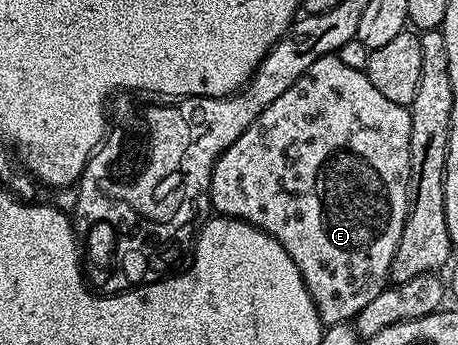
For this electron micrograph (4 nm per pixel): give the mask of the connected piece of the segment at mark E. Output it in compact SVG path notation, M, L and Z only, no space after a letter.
M334 54L313 61L313 65L309 65L307 72L296 83L289 85L289 89L285 89L285 93L281 93L281 97L277 97L277 101L273 101L273 105L269 105L265 109L265 113L261 113L261 117L257 117L257 121L253 121L253 125L249 125L245 129L245 133L241 133L241 137L237 137L237 141L233 141L233 145L229 145L229 149L225 149L219 154L219 159L211 170L209 203L212 208L216 207L219 215L228 215L231 219L244 219L245 222L260 227L262 231L271 235L283 246L285 253L289 253L289 257L293 257L297 269L301 269L301 277L313 297L319 319L323 324L330 325L351 323L355 316L361 313L361 309L365 309L365 305L369 305L369 301L373 301L373 297L377 297L377 293L381 293L389 286L393 257L397 253L397 245L401 241L403 226L407 223L407 201L410 186L410 110L389 101L389 97L384 97L373 86L373 81L369 81L366 71L349 69L349 65L345 65L345 61L341 61L338 54Z

